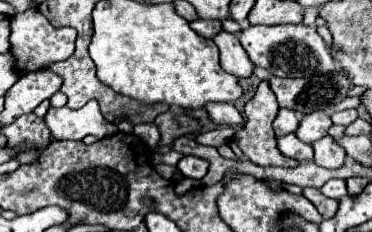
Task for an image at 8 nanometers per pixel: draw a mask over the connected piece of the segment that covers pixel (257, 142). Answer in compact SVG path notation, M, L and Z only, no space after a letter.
M262 81L256 89L256 95L246 103L244 107L244 115L246 115L246 123L242 129L238 129L232 137L232 141L242 149L242 153L246 155L246 159L250 159L252 163L256 165L276 165L276 167L296 167L298 161L296 159L290 159L286 155L280 153L280 149L276 147L276 135L272 131L272 121L278 113L278 101L276 97L272 95L270 87L268 87L268 81Z

